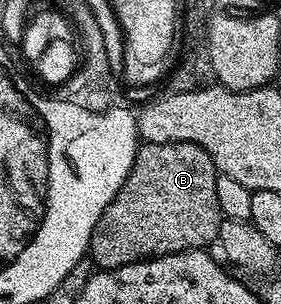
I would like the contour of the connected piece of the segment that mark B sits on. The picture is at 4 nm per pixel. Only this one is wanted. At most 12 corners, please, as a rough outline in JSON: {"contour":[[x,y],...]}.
{"contour":[[141,143],[87,255],[110,271],[216,244],[215,168]]}

